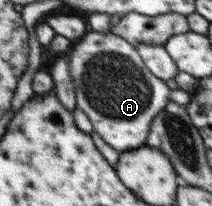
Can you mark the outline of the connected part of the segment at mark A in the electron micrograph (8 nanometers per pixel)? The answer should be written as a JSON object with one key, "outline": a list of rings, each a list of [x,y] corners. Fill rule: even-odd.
{"outline":[[[112,32],[85,34],[68,56],[69,74],[75,85],[76,107],[81,109],[92,122],[94,131],[120,153],[135,150],[147,142],[152,122],[170,101],[171,89],[157,78],[143,62],[138,50],[124,38]]]}

